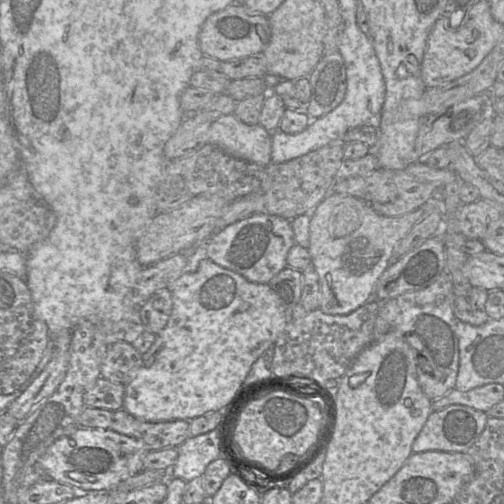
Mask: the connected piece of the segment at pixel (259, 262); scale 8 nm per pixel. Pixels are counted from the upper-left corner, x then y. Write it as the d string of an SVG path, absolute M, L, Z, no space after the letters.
M255 213L216 231L207 243L207 258L234 271L250 282L266 283L287 267L286 257L295 245L291 221L275 215Z

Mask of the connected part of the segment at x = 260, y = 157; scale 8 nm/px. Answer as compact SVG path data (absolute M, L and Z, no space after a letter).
M233 113L212 121L208 141L235 158L260 165L271 163L271 133L260 124L240 121Z

